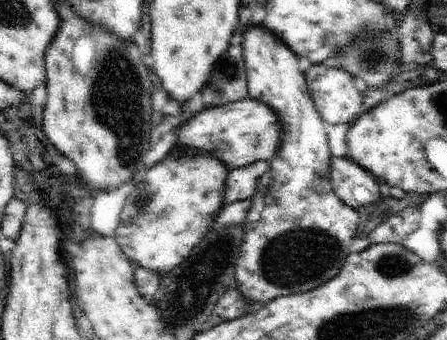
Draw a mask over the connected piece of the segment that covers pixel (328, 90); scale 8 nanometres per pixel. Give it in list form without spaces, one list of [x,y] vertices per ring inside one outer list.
[[[311,64],[305,72],[315,107],[331,125],[353,122],[363,107],[362,87],[341,68]]]

